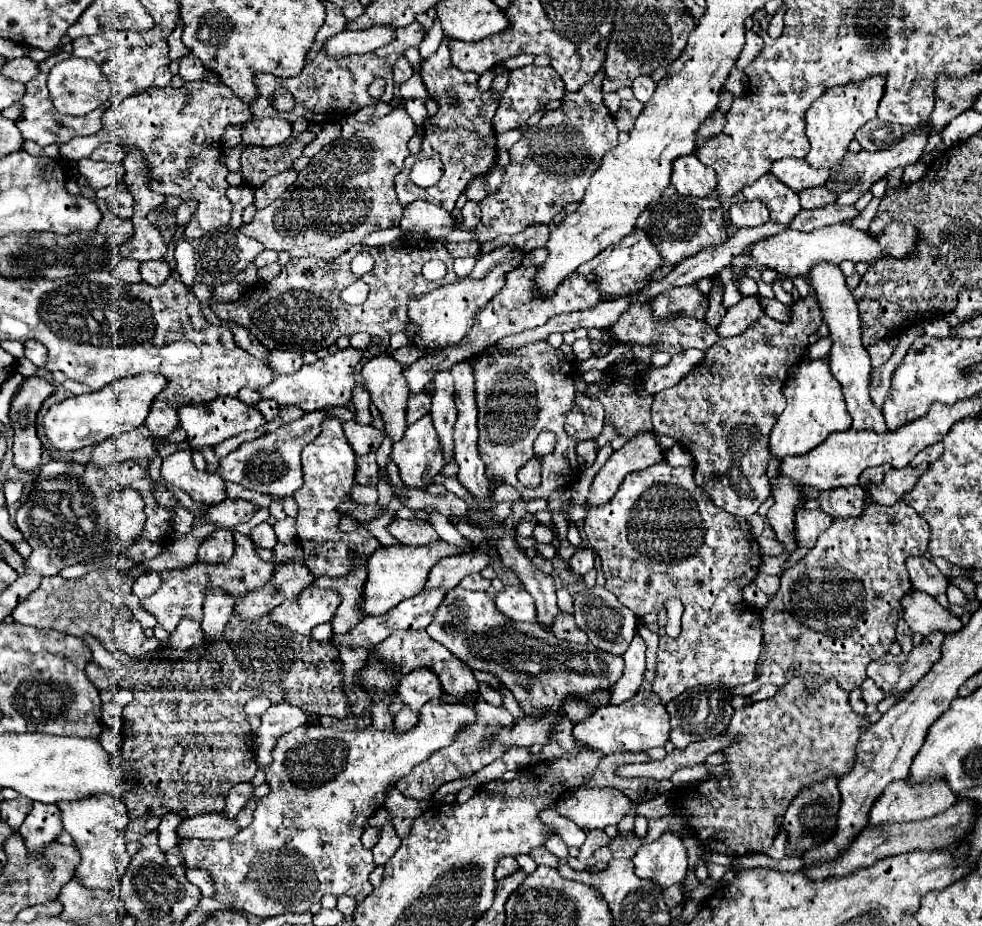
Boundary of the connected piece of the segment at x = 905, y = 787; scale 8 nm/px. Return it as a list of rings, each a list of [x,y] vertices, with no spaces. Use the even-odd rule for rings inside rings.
[[[895,780],[885,788],[885,792],[877,798],[877,802],[871,808],[869,822],[871,824],[883,824],[883,822],[915,822],[925,820],[935,814],[945,812],[949,806],[957,802],[957,796],[951,792],[951,788],[945,784],[945,780],[933,780],[929,784],[909,784],[909,780]]]

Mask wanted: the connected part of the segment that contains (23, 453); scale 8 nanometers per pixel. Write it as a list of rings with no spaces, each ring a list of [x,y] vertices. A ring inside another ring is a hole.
[[[41,376],[25,378],[21,390],[13,396],[9,408],[9,420],[13,428],[13,454],[15,466],[21,472],[31,472],[39,466],[41,460],[41,440],[37,438],[37,412],[43,402],[55,394],[57,388]]]

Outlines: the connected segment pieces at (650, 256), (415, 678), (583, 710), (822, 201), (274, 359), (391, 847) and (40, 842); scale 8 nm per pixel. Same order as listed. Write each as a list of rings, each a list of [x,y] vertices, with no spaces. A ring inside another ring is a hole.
[[[635,228],[629,236],[625,236],[625,240],[621,240],[615,246],[605,248],[599,256],[595,256],[593,260],[581,264],[577,268],[579,274],[583,274],[587,280],[595,280],[597,286],[601,288],[601,300],[615,300],[621,296],[629,296],[629,294],[637,294],[641,292],[641,288],[649,286],[651,282],[651,274],[661,266],[661,256],[657,252],[657,248],[653,248],[651,240],[647,238],[645,230]]]
[[[421,668],[417,672],[409,672],[399,682],[397,696],[409,706],[411,710],[421,710],[421,706],[437,696],[441,696],[441,682],[437,680],[435,672],[429,672],[427,668]]]
[[[565,696],[565,714],[569,716],[571,724],[579,724],[581,720],[587,720],[595,708],[589,708],[589,704],[581,704],[581,700],[573,700],[573,696]]]
[[[819,186],[819,188],[807,188],[799,194],[801,198],[801,208],[821,208],[821,206],[827,206],[827,204],[835,204],[833,200],[833,192],[829,192],[825,186]]]
[[[271,350],[269,356],[265,358],[265,362],[269,364],[269,368],[275,374],[291,374],[303,366],[301,354],[289,352],[289,350]]]
[[[387,820],[385,826],[381,828],[381,840],[379,840],[379,844],[373,848],[375,866],[383,866],[383,864],[393,856],[393,852],[395,852],[395,848],[397,848],[399,844],[401,844],[401,840],[399,840],[399,836],[395,834],[391,822]]]
[[[33,802],[29,816],[19,828],[21,836],[25,838],[27,850],[31,854],[41,854],[47,842],[53,842],[61,830],[63,830],[63,824],[61,824],[57,806],[41,804],[41,802]]]

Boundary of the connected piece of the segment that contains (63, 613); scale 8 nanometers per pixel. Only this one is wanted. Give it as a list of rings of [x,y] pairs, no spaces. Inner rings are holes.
[[[101,568],[77,580],[65,580],[61,576],[45,578],[41,586],[13,610],[13,618],[19,624],[41,630],[61,630],[79,638],[91,634],[99,638],[111,654],[125,652],[129,656],[145,656],[161,648],[161,642],[157,638],[147,638],[139,622],[119,622],[115,614],[115,608],[121,606],[121,596],[131,594],[131,584],[133,578],[113,568]]]

